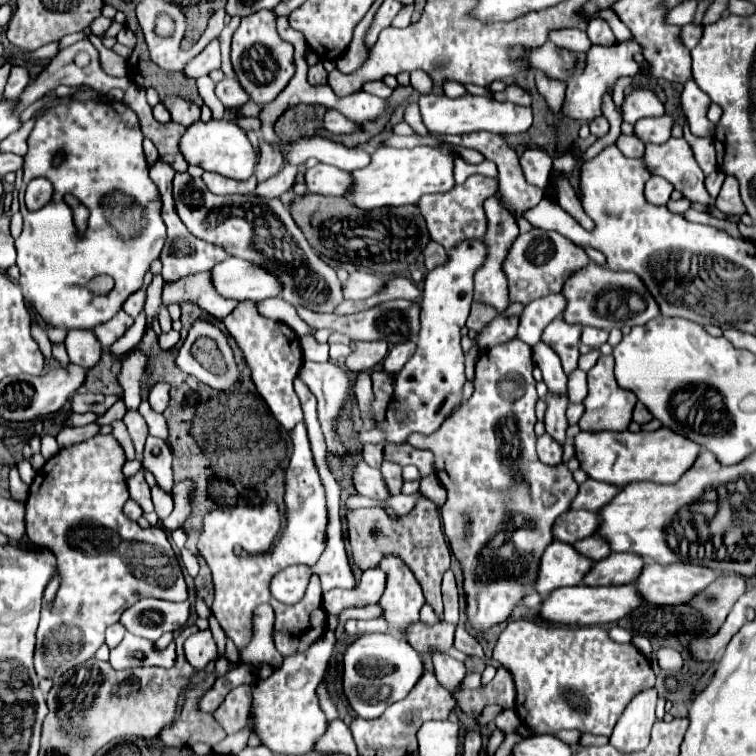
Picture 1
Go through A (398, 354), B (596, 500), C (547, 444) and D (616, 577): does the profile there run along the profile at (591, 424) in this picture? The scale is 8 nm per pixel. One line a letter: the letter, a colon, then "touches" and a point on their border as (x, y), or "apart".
A: apart
B: apart
C: apart
D: apart

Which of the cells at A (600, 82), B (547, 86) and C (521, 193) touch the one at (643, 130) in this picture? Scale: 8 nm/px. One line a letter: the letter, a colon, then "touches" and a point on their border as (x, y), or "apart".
A: apart
B: apart
C: apart

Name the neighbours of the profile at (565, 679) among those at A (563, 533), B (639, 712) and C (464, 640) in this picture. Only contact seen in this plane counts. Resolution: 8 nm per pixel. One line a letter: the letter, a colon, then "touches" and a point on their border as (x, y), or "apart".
A: apart
B: touches (626, 706)
C: touches (499, 662)

